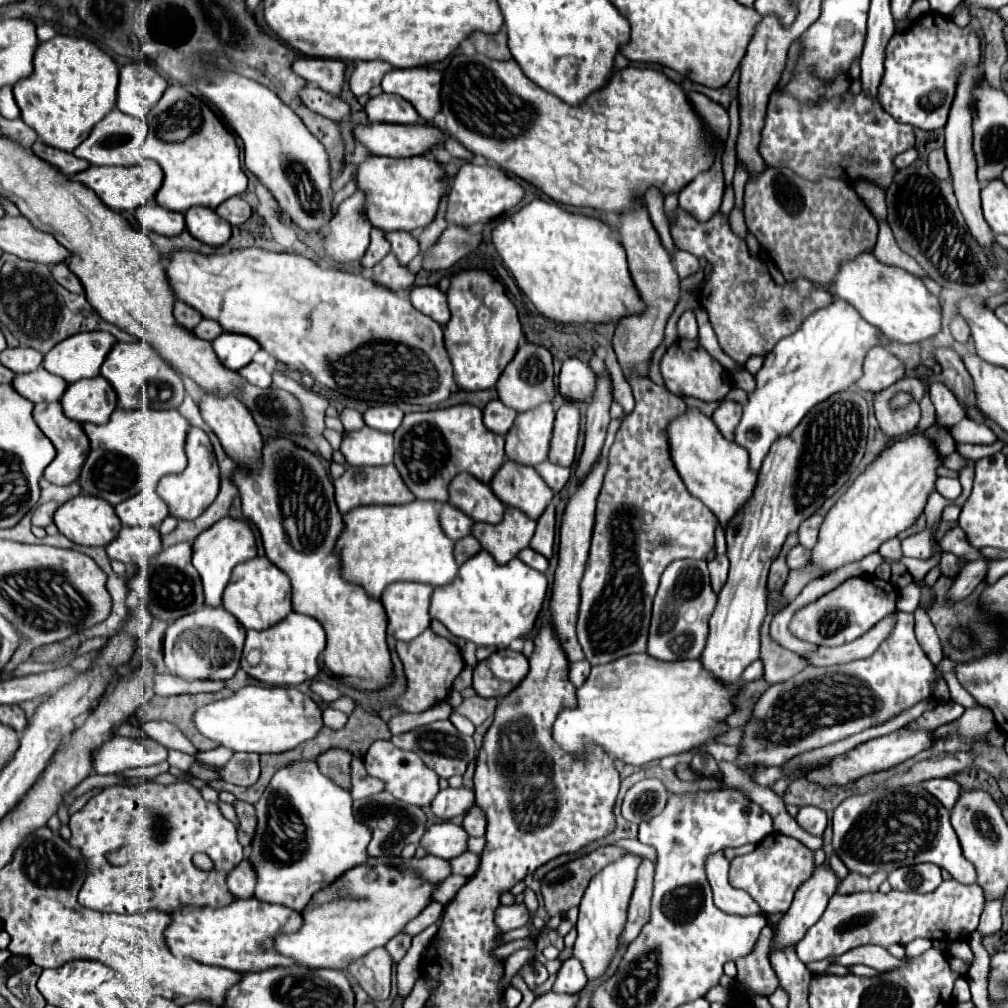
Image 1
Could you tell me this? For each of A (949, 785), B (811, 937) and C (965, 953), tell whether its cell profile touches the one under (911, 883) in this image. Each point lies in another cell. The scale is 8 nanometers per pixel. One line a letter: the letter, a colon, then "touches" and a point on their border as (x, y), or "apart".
A: apart
B: touches (918, 892)
C: apart

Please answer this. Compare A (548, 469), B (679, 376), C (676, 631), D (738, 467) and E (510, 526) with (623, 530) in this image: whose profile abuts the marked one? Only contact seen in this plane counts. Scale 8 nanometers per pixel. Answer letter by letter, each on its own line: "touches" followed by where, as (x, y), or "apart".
A: apart
B: touches (672, 392)
C: touches (657, 589)
D: touches (678, 472)
E: apart

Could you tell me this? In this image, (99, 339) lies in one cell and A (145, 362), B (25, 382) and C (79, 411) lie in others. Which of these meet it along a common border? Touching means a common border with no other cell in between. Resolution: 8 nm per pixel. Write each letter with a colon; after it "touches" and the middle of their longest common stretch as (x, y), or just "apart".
A: touches (105, 359)
B: touches (55, 374)
C: touches (84, 378)

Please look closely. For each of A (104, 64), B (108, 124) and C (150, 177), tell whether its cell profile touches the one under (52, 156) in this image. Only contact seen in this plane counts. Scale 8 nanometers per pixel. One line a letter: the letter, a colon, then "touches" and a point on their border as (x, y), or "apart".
A: touches (53, 146)
B: touches (80, 158)
C: touches (81, 171)

